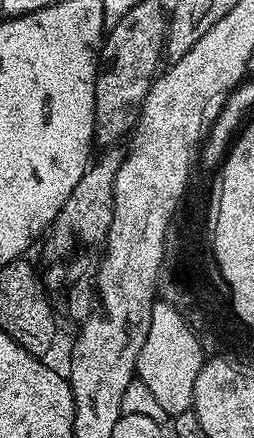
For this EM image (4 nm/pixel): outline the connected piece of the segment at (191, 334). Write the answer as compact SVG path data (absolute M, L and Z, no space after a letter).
M152 304L149 334L145 334L145 346L141 346L137 379L142 384L152 385L155 395L165 398L165 412L168 417L174 418L191 408L193 382L197 382L197 374L204 359L205 353L199 339L182 313L171 304Z

